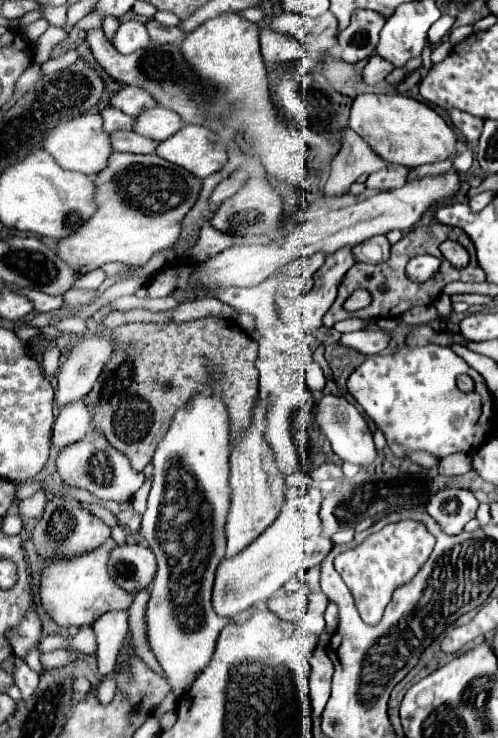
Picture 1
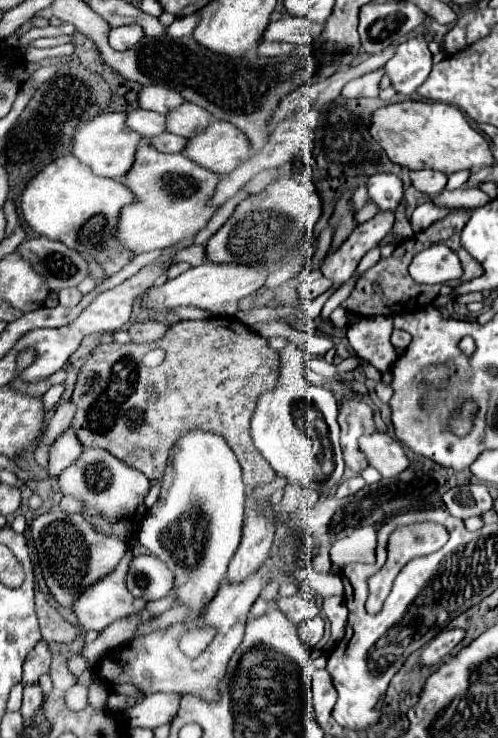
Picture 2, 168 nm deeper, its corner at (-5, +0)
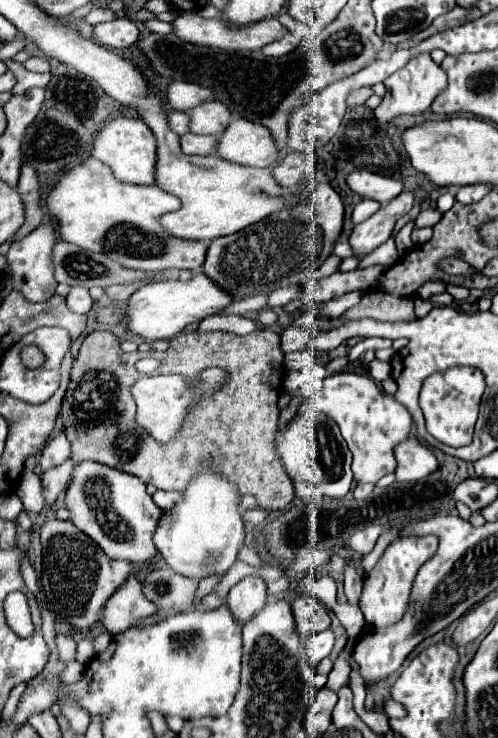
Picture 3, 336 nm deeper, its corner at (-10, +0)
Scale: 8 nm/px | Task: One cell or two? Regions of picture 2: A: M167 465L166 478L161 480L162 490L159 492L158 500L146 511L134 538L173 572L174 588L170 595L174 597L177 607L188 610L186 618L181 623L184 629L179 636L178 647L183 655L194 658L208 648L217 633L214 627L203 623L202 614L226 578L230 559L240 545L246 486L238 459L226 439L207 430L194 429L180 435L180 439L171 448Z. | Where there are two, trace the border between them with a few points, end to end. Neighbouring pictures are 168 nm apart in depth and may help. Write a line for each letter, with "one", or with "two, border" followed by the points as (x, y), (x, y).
A: one

